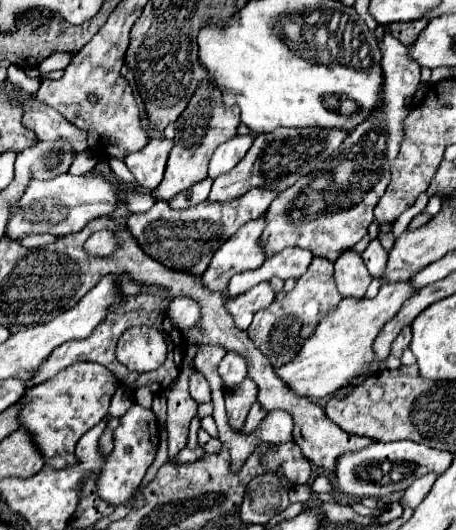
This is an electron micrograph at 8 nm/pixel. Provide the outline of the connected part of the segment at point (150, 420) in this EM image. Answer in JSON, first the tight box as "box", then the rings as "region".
{"box":[96,404,158,506],"region":[[[132,404],[132,408],[120,418],[120,422],[122,424],[114,430],[114,450],[102,466],[102,474],[96,484],[100,498],[114,506],[124,504],[132,496],[132,492],[142,482],[148,466],[154,462],[158,450],[158,418],[150,408]]]}

